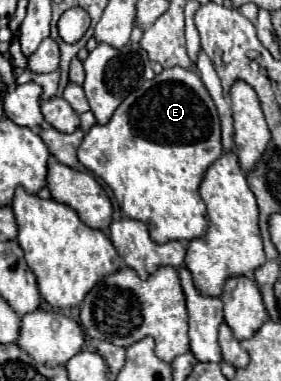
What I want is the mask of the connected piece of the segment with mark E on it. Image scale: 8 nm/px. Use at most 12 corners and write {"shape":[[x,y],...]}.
{"shape":[[163,69],[77,157],[155,243],[207,231],[219,119]]}

